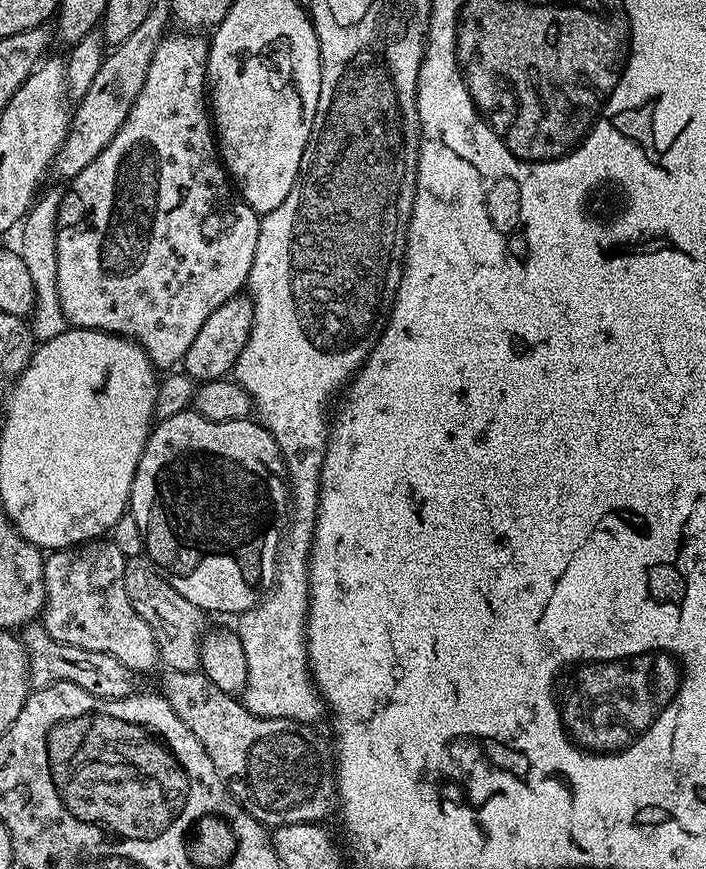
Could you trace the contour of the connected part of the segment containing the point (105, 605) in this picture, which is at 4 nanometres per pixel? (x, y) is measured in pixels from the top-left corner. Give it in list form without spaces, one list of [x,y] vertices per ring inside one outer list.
[[[108,538],[51,551],[44,561],[44,595],[52,594],[52,612],[74,612],[74,628],[90,628],[90,632],[98,634],[124,634],[136,664],[138,660],[139,666],[148,670],[158,664],[159,648],[152,627],[134,610],[126,590],[127,561],[117,544]]]

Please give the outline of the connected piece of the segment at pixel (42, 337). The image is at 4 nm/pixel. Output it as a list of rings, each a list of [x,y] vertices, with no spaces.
[[[52,188],[41,195],[28,209],[27,216],[19,225],[20,245],[18,251],[22,262],[26,262],[26,270],[30,270],[30,278],[34,281],[34,306],[30,313],[30,327],[33,341],[43,342],[50,338],[58,338],[58,334],[68,331],[70,325],[62,310],[62,302],[58,298],[58,254],[56,253],[56,219],[60,203],[64,197],[61,189]]]

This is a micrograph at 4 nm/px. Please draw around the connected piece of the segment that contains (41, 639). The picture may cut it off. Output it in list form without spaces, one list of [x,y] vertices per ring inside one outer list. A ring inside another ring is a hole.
[[[40,622],[24,625],[22,639],[28,655],[28,674],[33,689],[44,688],[59,681],[76,683],[91,695],[100,696],[104,700],[121,700],[131,697],[134,692],[131,672],[133,669],[107,652],[79,649],[77,646],[55,641]]]

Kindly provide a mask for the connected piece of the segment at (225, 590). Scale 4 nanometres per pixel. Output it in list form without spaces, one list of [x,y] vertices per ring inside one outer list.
[[[185,410],[159,421],[148,433],[142,458],[138,458],[128,506],[142,530],[148,559],[201,612],[248,614],[272,591],[276,555],[286,527],[284,515],[290,512],[290,489],[280,447],[255,419],[214,422],[195,410]]]

